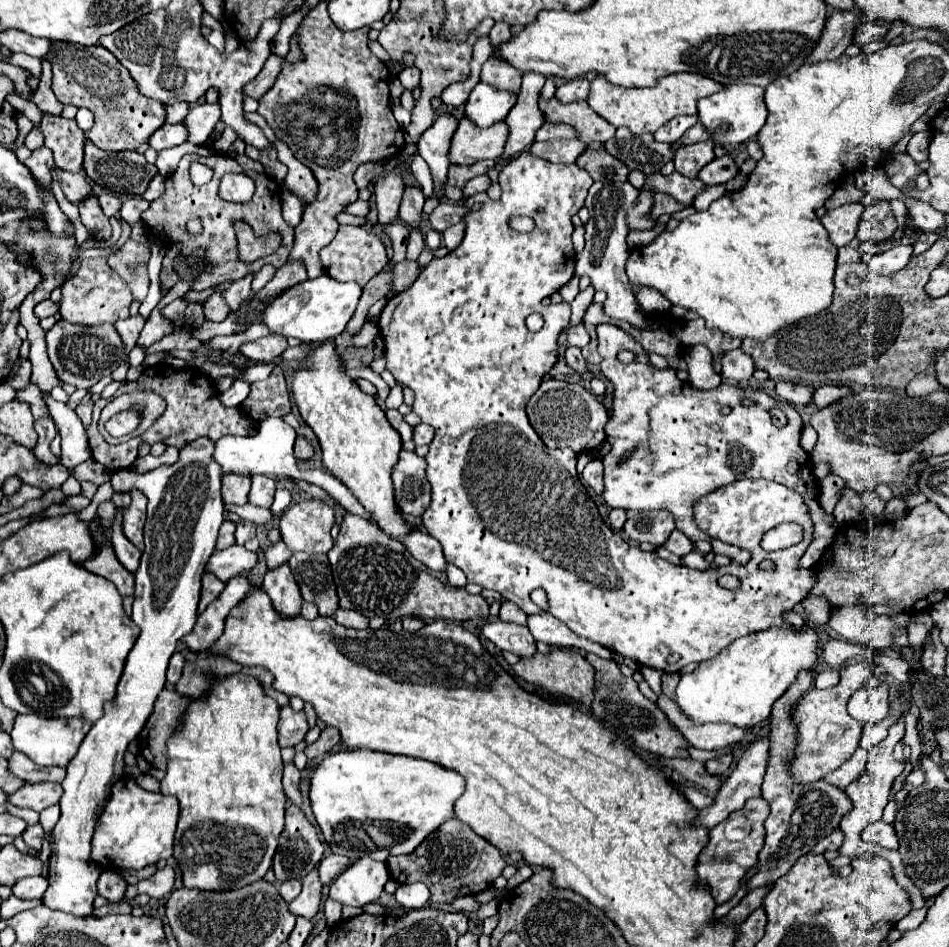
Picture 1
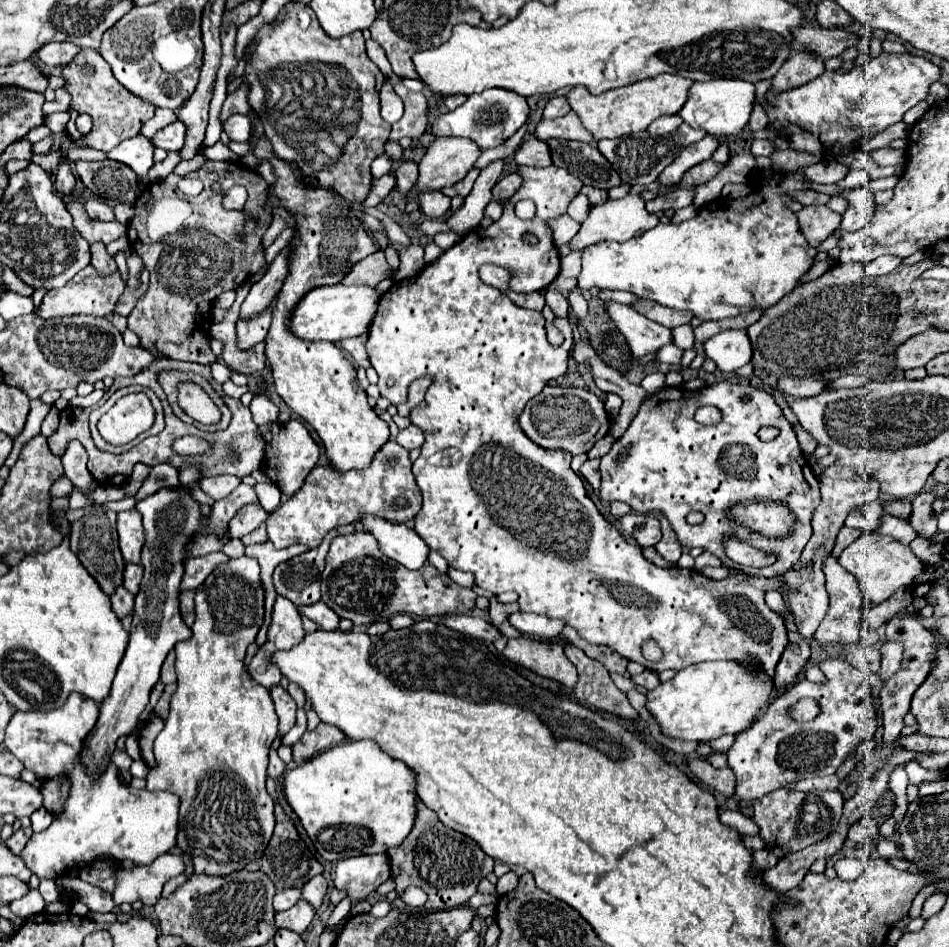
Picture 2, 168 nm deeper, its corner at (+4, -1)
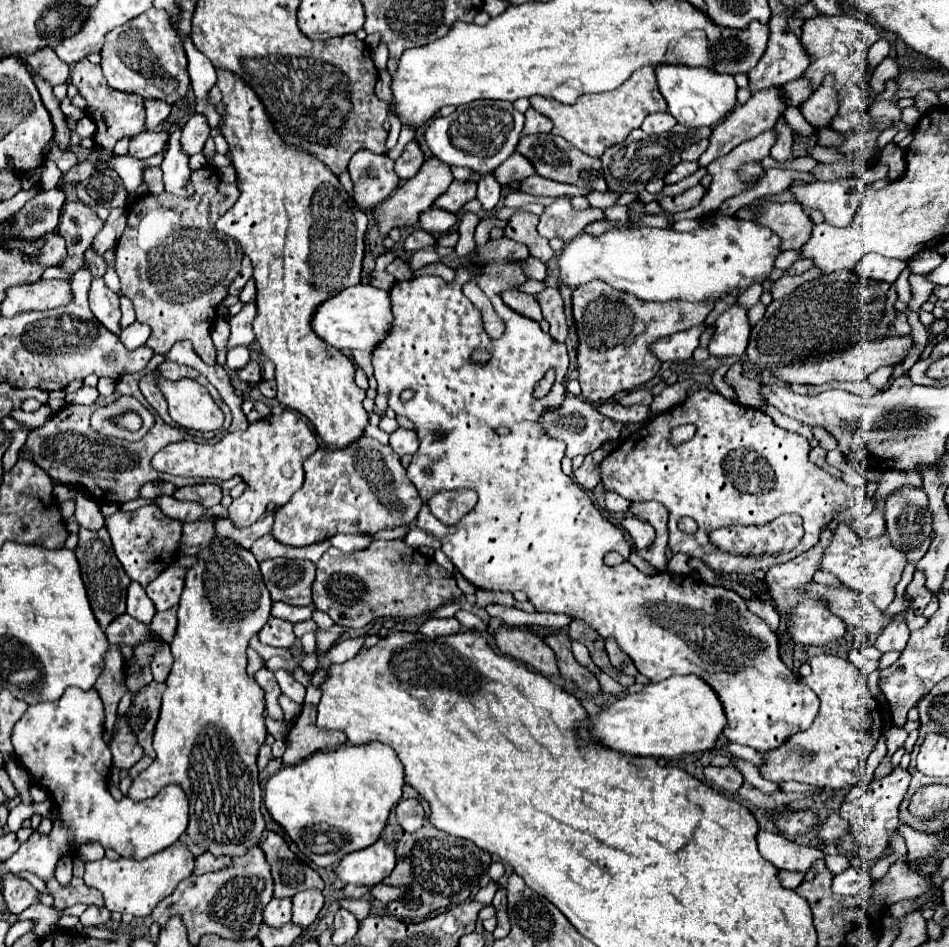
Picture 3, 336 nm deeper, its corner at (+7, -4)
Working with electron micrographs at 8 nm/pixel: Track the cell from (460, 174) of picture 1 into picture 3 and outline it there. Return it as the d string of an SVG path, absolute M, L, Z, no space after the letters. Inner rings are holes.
M453 181L453 185L435 199L435 207L457 213L469 199L475 197L475 193L477 193L475 181Z

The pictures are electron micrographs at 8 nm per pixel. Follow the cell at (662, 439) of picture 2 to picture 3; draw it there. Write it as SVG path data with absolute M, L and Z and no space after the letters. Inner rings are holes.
M697 389L693 391L683 403L675 405L673 415L661 413L649 417L649 421L639 427L635 433L631 433L615 451L611 451L599 465L599 475L605 491L615 491L627 501L659 501L669 511L669 547L673 553L687 553L691 557L701 559L705 565L709 565L715 573L723 575L743 575L749 577L755 571L767 573L773 565L781 565L791 561L793 557L805 553L811 549L821 535L821 527L833 519L833 511L837 509L849 509L853 503L861 499L859 491L855 487L845 485L843 481L833 479L829 473L821 471L815 463L807 459L809 455L809 441L797 433L783 431L775 425L775 421L753 407L741 407L739 403L723 397L719 391L709 389ZM693 423L697 427L697 433L693 439L681 445L671 445L671 431L679 425ZM783 513L797 513L803 517L805 535L791 553L781 553L779 557L761 557L761 559L749 559L739 555L729 555L719 551L711 541L709 533L713 529L725 527L725 525L767 525L773 519L777 519ZM679 517L693 517L699 525L699 529L693 535L685 535L677 527Z

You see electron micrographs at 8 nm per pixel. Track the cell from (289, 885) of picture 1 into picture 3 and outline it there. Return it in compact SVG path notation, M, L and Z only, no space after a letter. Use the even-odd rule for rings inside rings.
M271 899L263 909L263 923L271 927L281 927L291 921L291 899Z

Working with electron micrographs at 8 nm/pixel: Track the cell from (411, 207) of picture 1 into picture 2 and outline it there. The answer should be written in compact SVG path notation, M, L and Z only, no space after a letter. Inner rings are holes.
M402 160L398 166L396 166L396 180L398 180L398 190L402 194L408 194L414 184L416 184L416 178L418 178L418 164L412 162L412 160Z

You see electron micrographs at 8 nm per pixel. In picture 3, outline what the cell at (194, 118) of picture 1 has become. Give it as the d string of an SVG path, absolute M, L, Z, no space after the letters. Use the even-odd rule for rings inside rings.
M151 131L151 133L139 133L137 137L131 139L131 145L129 145L129 155L135 155L135 157L151 157L151 155L157 155L161 151L165 151L167 147L167 137L169 137L169 131Z

